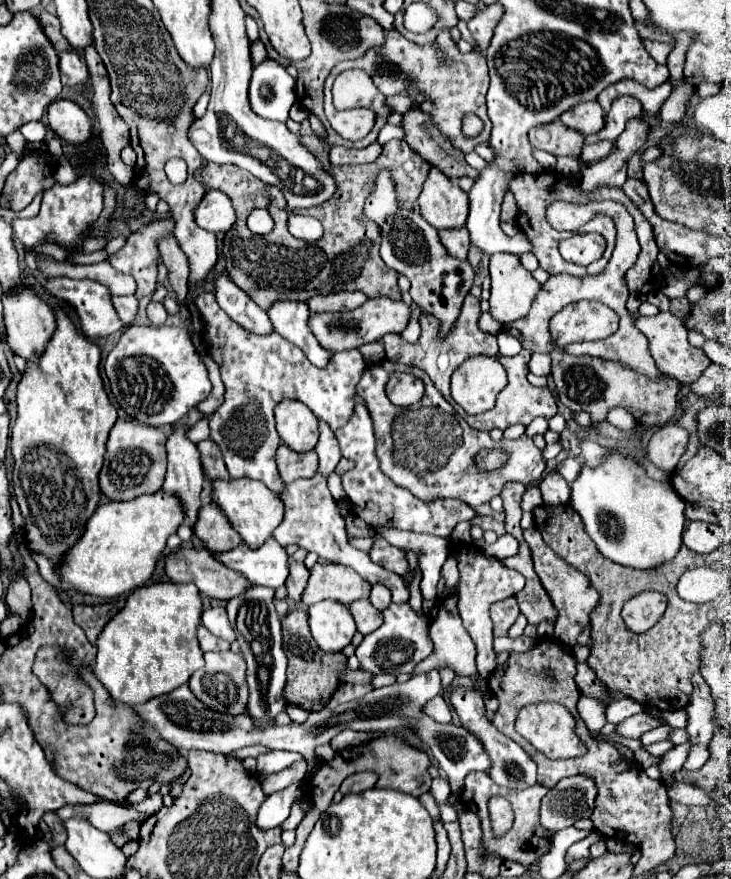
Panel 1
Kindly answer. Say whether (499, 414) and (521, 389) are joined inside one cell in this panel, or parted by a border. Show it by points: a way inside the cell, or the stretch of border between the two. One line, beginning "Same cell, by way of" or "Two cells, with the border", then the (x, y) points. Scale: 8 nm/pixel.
Same cell, by way of (509, 401)

